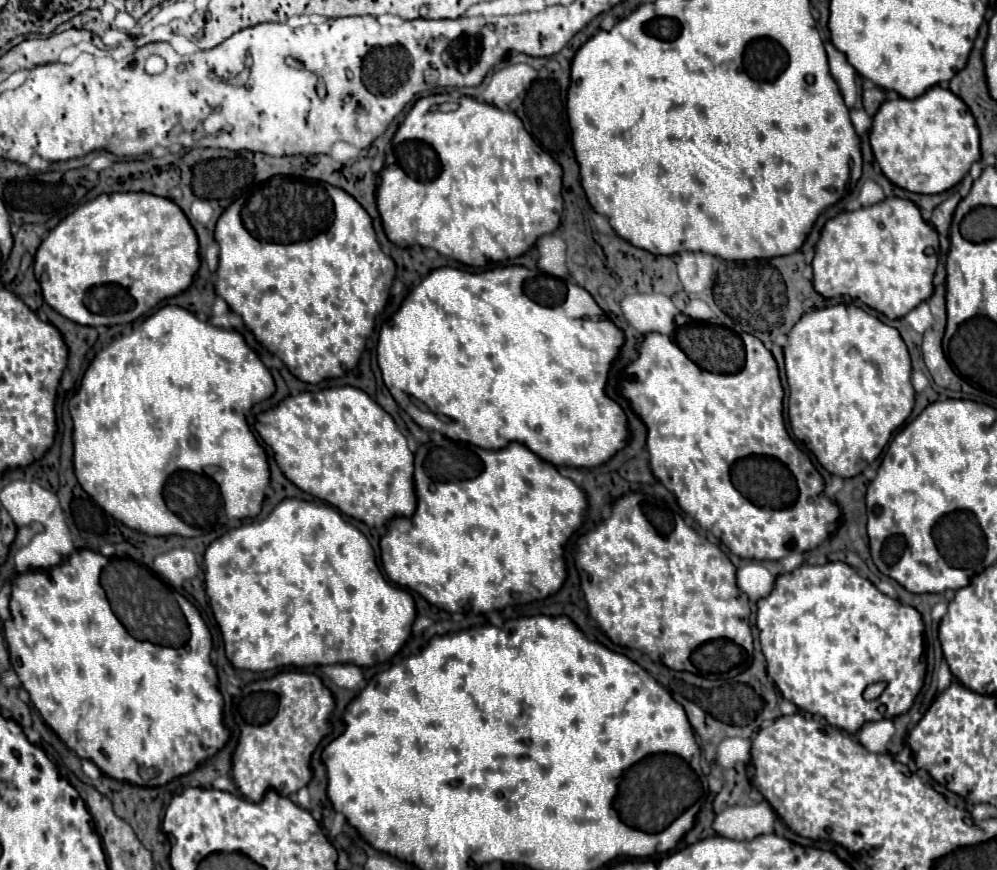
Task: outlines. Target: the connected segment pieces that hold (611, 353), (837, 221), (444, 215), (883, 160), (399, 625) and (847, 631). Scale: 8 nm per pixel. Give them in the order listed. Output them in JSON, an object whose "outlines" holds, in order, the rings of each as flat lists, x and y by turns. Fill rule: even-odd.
{"outlines":[[[506,265,488,269,482,273,468,273,454,267,440,267,432,269,420,285,416,285,408,297,402,301,398,311,392,315,392,325,382,325,380,337,382,345,378,345,378,367,384,377,384,385,388,387,390,395,396,399,396,403,422,427,428,431,438,431,448,439,454,441,466,441,482,449,500,449,508,443,522,443,532,453,536,453,544,461,552,461,552,465,560,467,598,467,604,461,608,461,618,449,626,445,628,429,626,429,626,415,620,409,616,401,612,401,604,393,606,385,606,373,610,369,610,363,618,355,618,349,624,343,622,331,604,315,604,311,596,305,592,295,574,285,566,283,564,279,558,279,548,273,536,273,536,269,526,269,522,265]],[[890,197,872,207,862,207,850,213,844,211,824,225,812,261,812,285,822,297,830,299,838,295,848,295,852,299,860,299,862,303,884,313,890,319,900,319,932,295,932,277,938,265,936,249,938,235,920,217,920,209,912,201]],[[430,95,430,97,418,99,414,103,414,107,408,111,406,119,402,121,402,125,398,127,398,131,392,139,392,149,390,149,390,157,388,157,390,161,380,171,380,185,376,189,376,207,380,211,382,225,384,225,384,231,386,231,388,239,398,247,412,247,412,245,430,247,430,249,436,249,440,255,448,255,448,257,452,255,452,259,456,259,460,263,466,263,466,265,474,265,474,267,482,267,488,261,514,259,514,257,526,253,534,245,536,237,556,231,556,227,560,223,560,213,562,213,562,195,560,195,562,167,534,143,534,139,524,129,522,121,512,111,502,111,502,109,498,109,490,103,482,103,482,101,472,99,472,97,460,97,458,99,458,109,454,109,450,113,432,111,432,105,442,103,442,101,446,101,446,95]],[[934,85,916,99,888,99,872,117,870,147,888,181,900,189,934,195,948,191,980,159,978,129,972,113,950,89]],[[302,499,280,501,266,519,232,529,226,535,212,541,204,553,204,567,206,567,206,571,204,571,206,595,210,597,212,613,216,611,216,621,222,631,226,657,238,669,268,671,268,669,286,667,286,665,310,667,310,665,330,665,330,663,352,663,352,665,360,665,360,667,372,667,372,665,392,659,398,653,398,649,410,637,410,627,416,617,416,609,414,609,414,601,412,601,410,593,404,591,402,587,396,587,394,583,390,585,384,579,384,575,380,573,368,539,354,525,346,523,337,509,326,503,310,503,310,501,302,501]],[[840,561,824,565,806,563,790,573,778,575,770,595,762,597,756,605,756,627,766,657,766,671,784,699,812,715,824,717,830,725,848,733,856,733,866,721,878,721,884,715,892,719,910,709,926,675,926,663,922,663,924,623,914,607,880,593,868,579],[878,681,886,683,884,695,874,701,864,701,864,689],[880,705,884,705,884,715,878,711]]]}

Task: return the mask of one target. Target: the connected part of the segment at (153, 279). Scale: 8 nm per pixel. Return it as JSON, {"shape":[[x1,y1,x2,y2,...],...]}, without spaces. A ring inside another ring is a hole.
{"shape":[[112,193,80,205,48,233,34,255,34,277,42,287,42,299,56,313,80,325,100,327,132,323,160,301,182,293,198,265,198,237,176,203,150,193]]}

